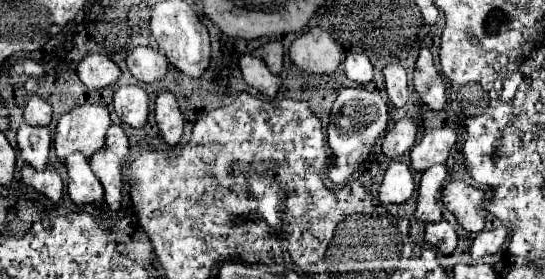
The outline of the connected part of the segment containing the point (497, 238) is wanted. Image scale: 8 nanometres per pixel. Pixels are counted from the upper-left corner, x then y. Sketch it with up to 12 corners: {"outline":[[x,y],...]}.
{"outline":[[507,227],[477,233],[471,257],[497,253],[505,243]]}

